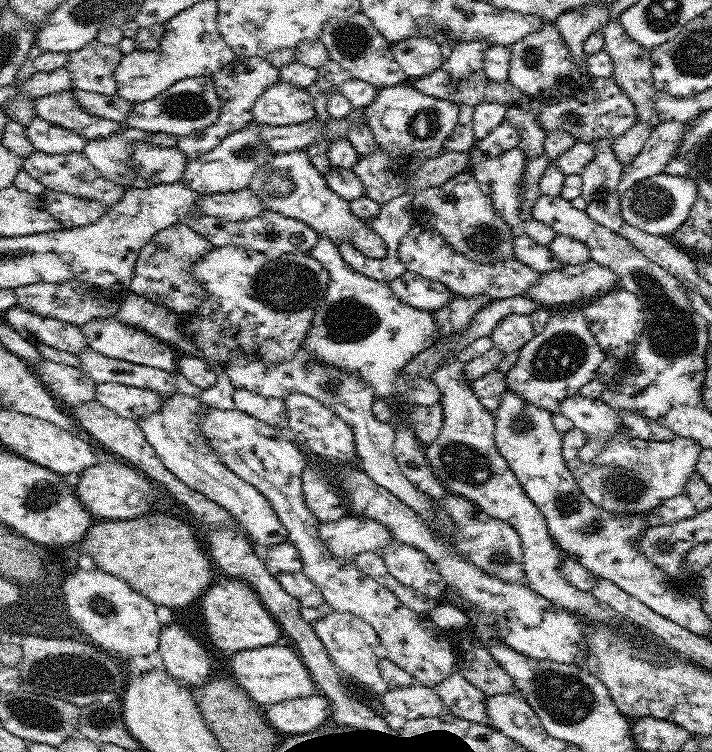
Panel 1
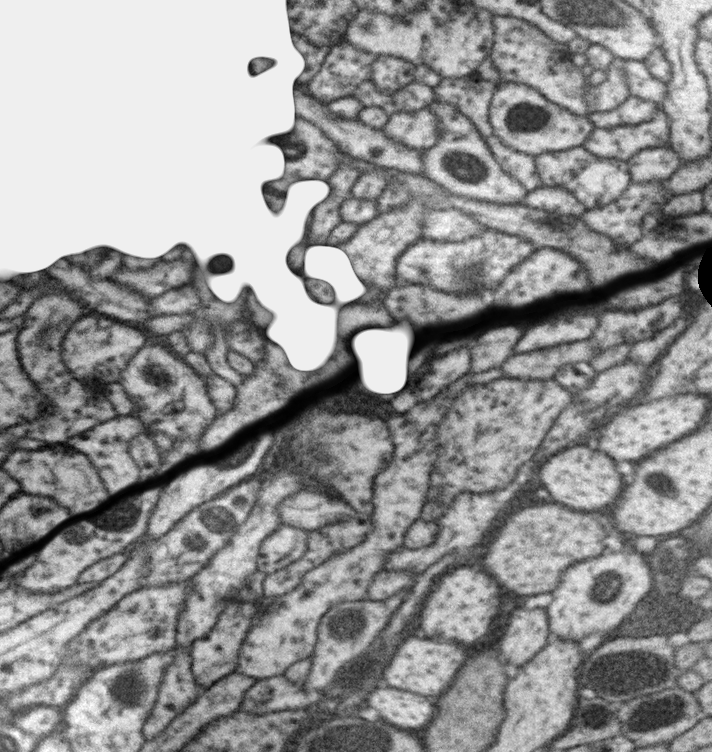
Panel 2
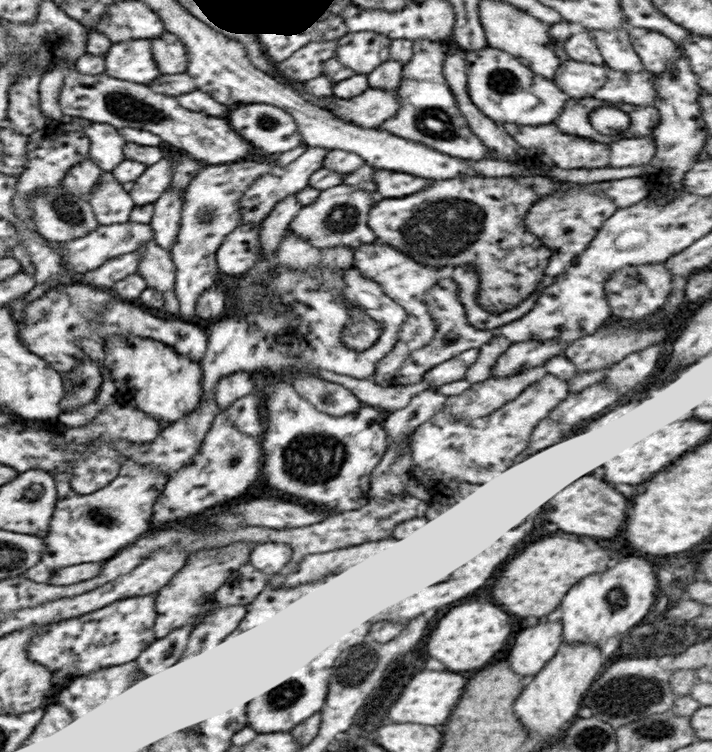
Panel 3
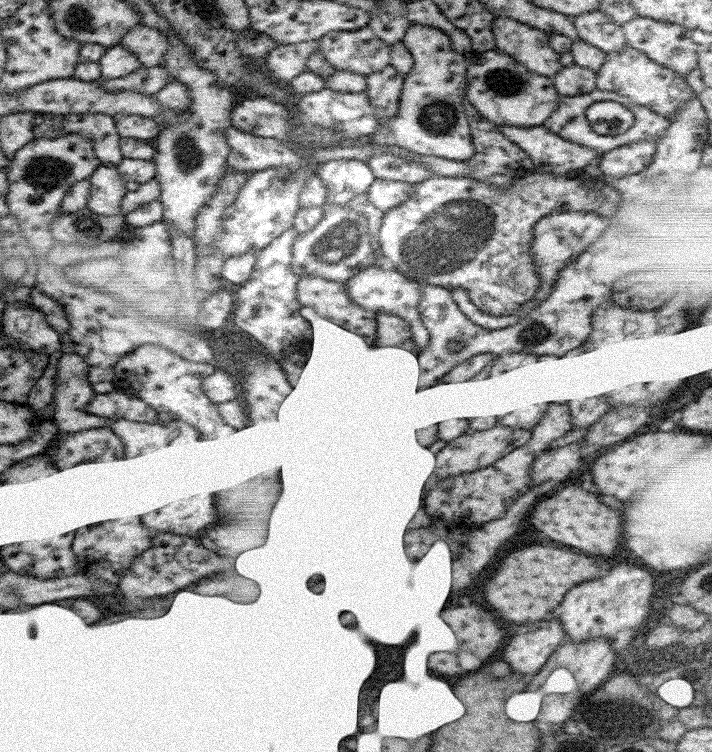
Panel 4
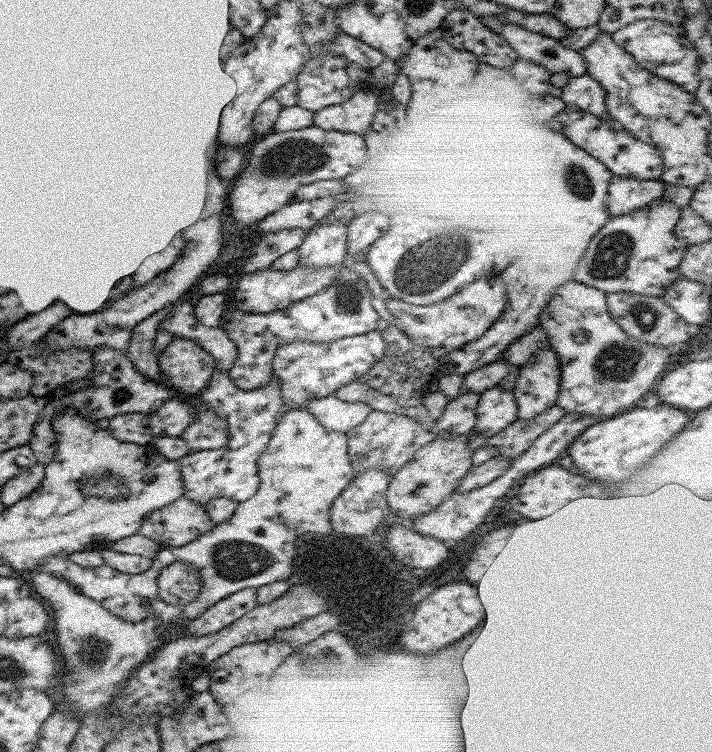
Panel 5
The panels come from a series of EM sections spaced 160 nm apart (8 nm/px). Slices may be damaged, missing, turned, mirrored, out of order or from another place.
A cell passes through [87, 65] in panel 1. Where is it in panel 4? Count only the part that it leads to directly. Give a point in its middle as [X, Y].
[572, 81]

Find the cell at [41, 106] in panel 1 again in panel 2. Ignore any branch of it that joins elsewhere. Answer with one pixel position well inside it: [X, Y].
[621, 143]

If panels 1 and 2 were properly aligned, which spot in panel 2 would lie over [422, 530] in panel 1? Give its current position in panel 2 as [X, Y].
[280, 509]

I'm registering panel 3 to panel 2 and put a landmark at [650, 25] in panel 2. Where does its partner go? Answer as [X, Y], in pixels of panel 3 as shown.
[641, 9]

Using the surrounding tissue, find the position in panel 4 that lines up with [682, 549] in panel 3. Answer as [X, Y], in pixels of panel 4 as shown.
[683, 566]

